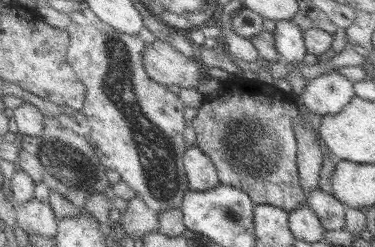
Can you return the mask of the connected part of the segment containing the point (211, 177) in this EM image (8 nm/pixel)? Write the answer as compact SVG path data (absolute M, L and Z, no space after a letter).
M188 146L183 158L189 190L204 192L221 184L210 157L197 146Z

